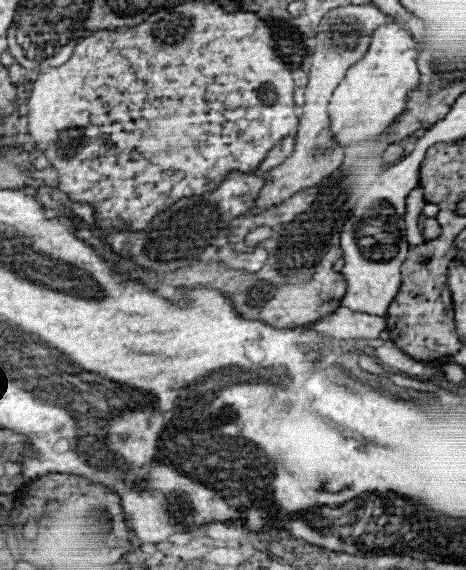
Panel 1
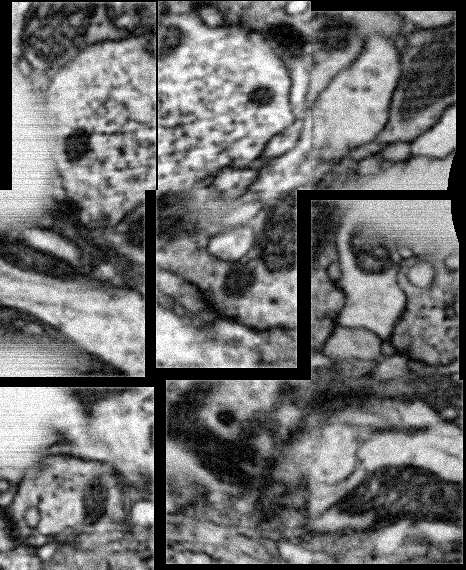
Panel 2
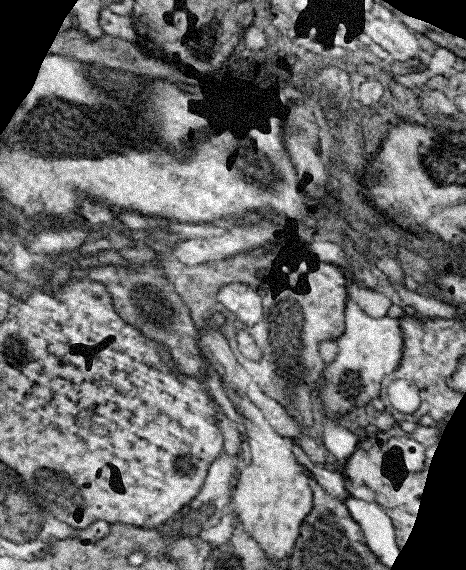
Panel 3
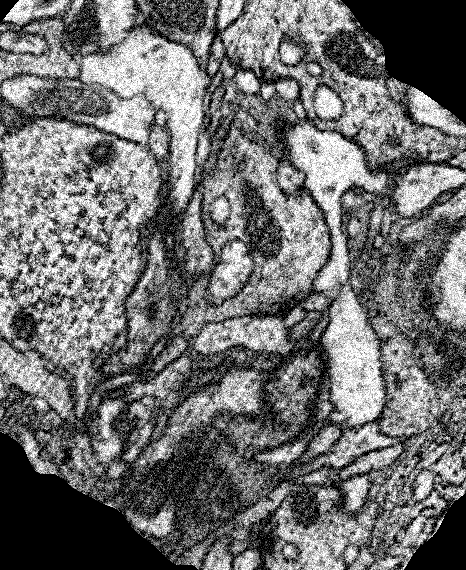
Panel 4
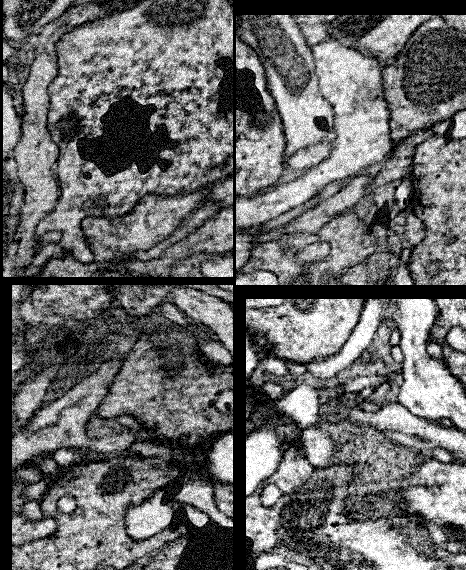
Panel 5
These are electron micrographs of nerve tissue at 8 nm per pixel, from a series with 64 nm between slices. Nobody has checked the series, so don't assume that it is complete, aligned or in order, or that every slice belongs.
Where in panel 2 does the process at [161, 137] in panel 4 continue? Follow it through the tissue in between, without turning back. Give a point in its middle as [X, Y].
[283, 142]

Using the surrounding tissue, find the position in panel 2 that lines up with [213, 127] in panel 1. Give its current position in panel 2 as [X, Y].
[202, 130]

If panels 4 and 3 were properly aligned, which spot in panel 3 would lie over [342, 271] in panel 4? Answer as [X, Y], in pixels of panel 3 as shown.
[342, 249]

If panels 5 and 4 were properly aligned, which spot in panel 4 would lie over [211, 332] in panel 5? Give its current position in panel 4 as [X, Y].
[243, 351]

